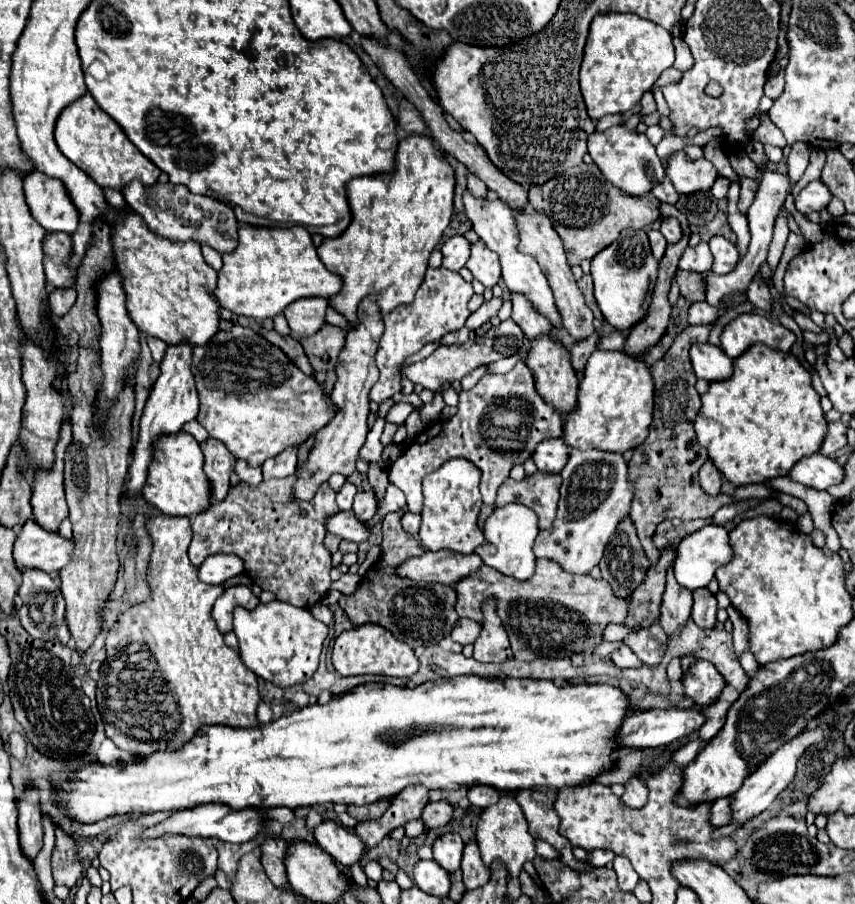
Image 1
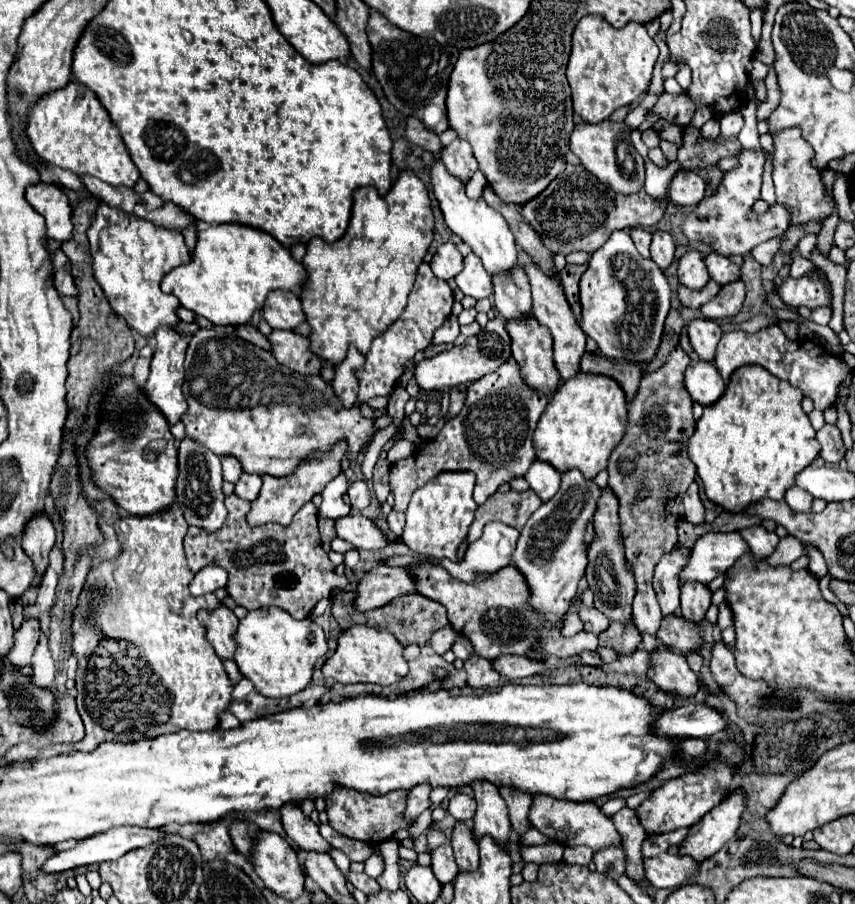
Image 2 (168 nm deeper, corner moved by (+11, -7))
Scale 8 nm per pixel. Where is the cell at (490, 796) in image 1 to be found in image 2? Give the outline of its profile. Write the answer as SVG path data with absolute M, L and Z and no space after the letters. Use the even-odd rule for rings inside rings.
M455 794L451 800L449 800L449 814L455 816L457 820L469 820L475 816L475 810L477 810L477 802L475 798L467 796L467 794Z

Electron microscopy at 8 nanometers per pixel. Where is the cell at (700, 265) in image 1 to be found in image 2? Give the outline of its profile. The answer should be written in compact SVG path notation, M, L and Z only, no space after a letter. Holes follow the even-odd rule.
M697 250L687 252L681 260L679 260L679 268L677 268L677 278L681 284L685 284L687 288L699 290L705 286L705 282L709 280L705 262L703 262L703 254Z

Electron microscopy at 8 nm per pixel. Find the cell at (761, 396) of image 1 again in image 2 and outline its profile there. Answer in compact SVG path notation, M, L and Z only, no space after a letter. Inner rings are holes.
M693 360L685 370L685 386L695 402L707 406L703 410L703 416L695 424L695 432L689 438L689 458L697 466L697 476L705 486L707 498L723 506L725 510L741 512L751 502L757 502L761 498L781 500L785 490L795 484L795 474L799 474L817 458L821 444L815 438L815 430L809 422L809 416L801 408L803 392L791 386L789 382L773 378L769 370L757 364L741 366L737 368L737 372L733 372L725 388L725 380L721 378L713 362Z

